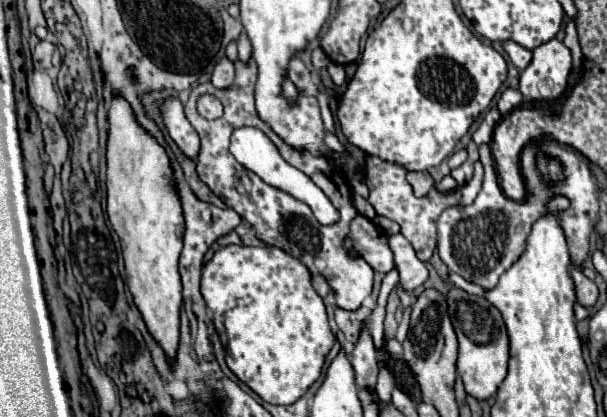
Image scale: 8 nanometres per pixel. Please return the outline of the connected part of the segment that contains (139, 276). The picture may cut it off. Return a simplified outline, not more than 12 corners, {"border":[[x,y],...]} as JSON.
{"border":[[122,95],[108,219],[126,283],[172,359],[184,215],[164,147]]}

